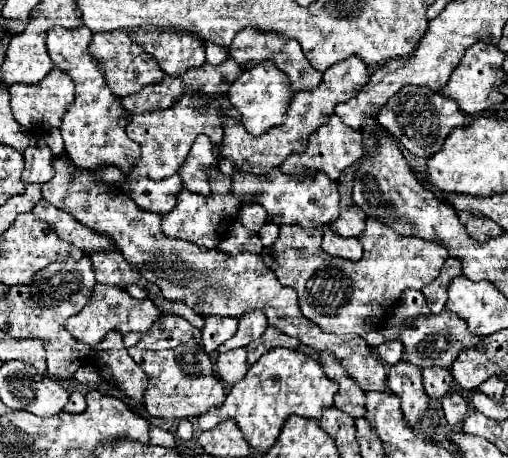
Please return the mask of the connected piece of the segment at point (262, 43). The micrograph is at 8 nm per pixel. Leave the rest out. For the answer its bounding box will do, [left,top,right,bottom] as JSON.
[228,26,322,90]

